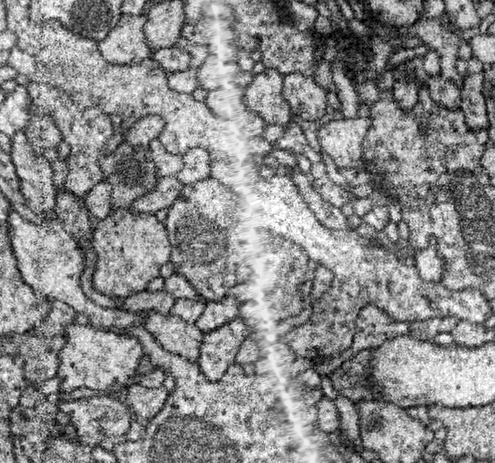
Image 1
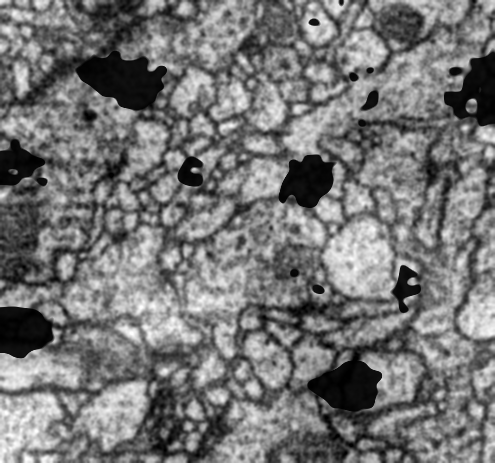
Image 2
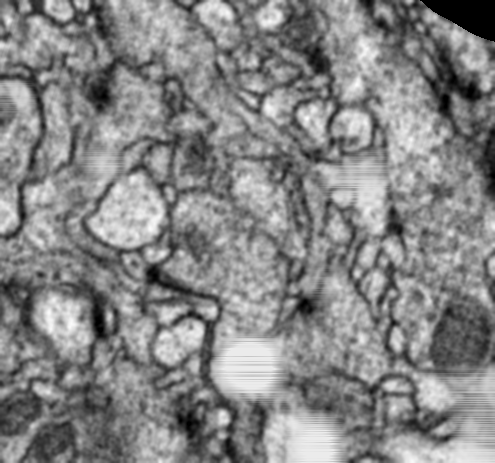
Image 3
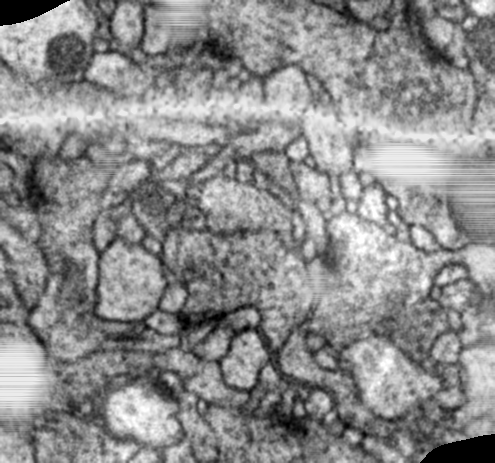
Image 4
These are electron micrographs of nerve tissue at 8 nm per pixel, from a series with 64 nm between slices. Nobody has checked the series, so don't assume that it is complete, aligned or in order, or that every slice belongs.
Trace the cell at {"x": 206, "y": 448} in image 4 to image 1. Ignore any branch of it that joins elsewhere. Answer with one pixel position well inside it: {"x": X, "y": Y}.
{"x": 153, "y": 380}

